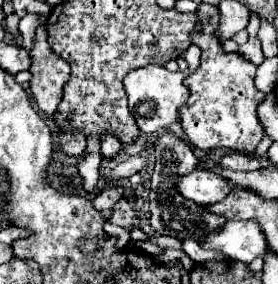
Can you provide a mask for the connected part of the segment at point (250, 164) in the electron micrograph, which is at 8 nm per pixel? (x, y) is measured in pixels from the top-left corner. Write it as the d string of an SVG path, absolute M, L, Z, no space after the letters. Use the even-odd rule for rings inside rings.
M227 153L219 159L219 165L223 169L247 169L247 171L255 171L261 169L261 163L257 157L253 155L245 155L245 153Z

